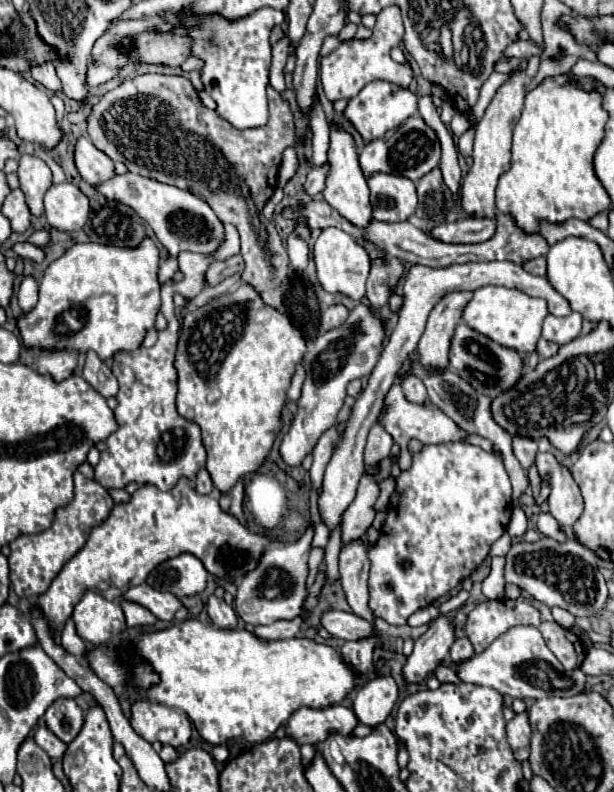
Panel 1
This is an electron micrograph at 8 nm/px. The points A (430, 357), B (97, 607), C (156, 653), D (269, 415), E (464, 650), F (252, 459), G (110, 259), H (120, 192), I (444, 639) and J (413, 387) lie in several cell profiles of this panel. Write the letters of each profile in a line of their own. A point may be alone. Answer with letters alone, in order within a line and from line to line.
A
B
C
D F
E
G
H
I
J

